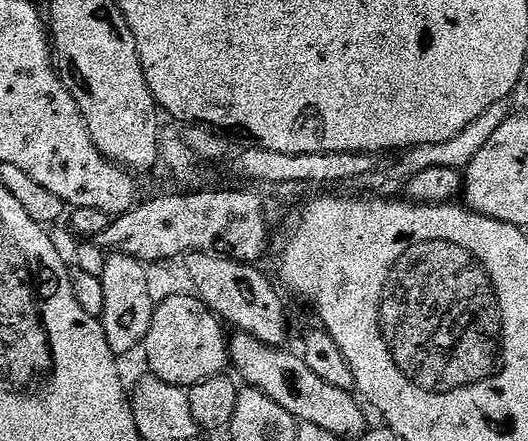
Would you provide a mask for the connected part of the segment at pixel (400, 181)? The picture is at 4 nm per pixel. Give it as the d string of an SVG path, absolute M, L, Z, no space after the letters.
M501 100L496 102L496 106L488 106L488 110L484 110L484 114L480 114L480 118L476 118L476 122L472 122L472 126L464 126L464 130L460 130L460 134L456 134L456 138L450 138L448 142L438 142L436 144L425 144L424 146L416 146L415 148L407 148L401 155L402 159L387 166L380 166L376 170L372 170L372 174L364 174L364 178L360 178L356 182L356 188L359 188L359 193L369 194L374 198L390 198L395 195L397 190L405 189L406 183L411 180L416 174L424 174L424 170L432 170L438 166L447 167L448 170L465 170L470 165L472 158L476 158L476 154L480 154L480 150L488 142L488 138L492 138L492 134L496 134L496 130L500 130L500 126L508 119L507 101Z

